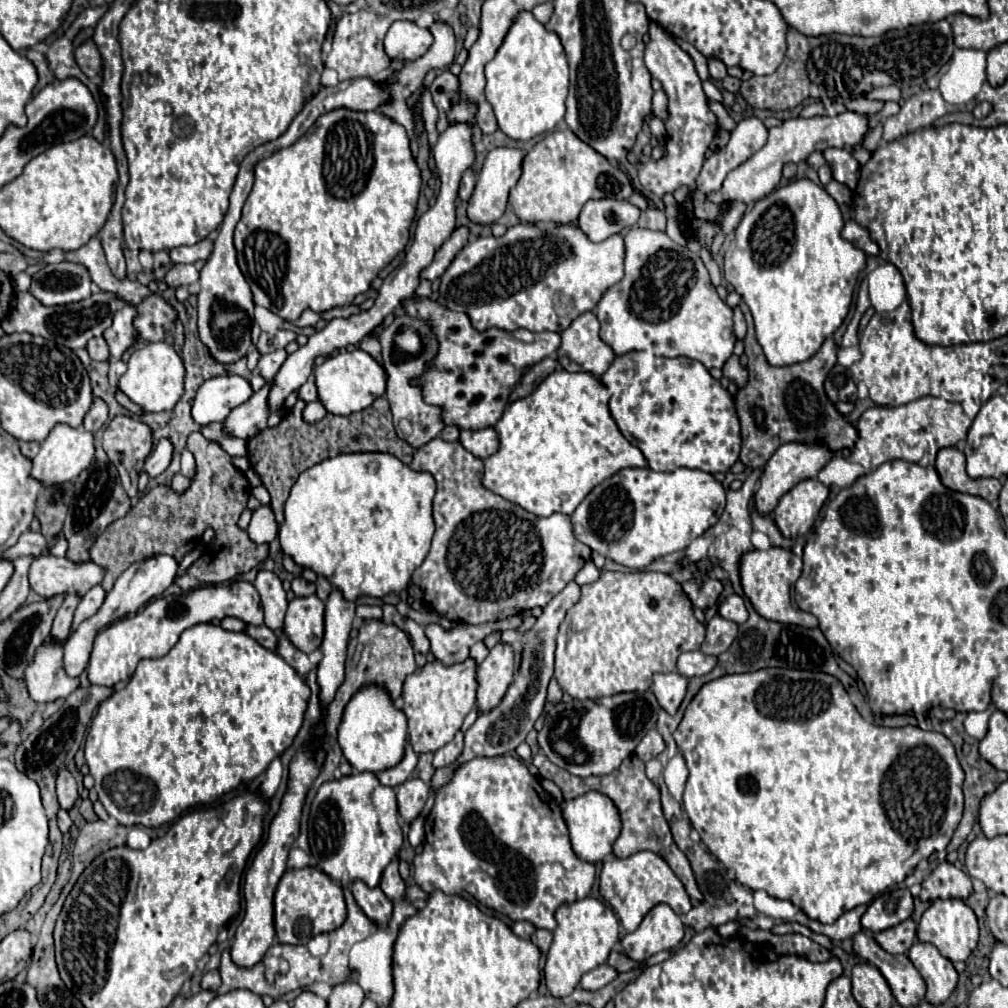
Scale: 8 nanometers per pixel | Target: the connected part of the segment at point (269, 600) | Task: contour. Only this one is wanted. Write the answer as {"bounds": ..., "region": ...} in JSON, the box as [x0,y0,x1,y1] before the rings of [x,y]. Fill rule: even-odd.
{"bounds":[253,569,287,631],"region":[[[261,569],[257,573],[257,579],[253,585],[261,597],[265,625],[273,631],[283,629],[283,619],[285,619],[285,611],[287,611],[287,597],[285,597],[285,589],[281,585],[281,579],[275,573]]]}

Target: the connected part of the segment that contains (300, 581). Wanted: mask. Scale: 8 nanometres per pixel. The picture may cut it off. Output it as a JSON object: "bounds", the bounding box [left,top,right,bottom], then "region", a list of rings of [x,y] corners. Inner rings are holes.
{"bounds":[291,577,315,597],"region":[[[295,577],[291,581],[291,589],[295,591],[295,595],[305,597],[305,595],[313,595],[315,593],[315,583],[311,583],[311,581],[303,579],[303,577]]]}

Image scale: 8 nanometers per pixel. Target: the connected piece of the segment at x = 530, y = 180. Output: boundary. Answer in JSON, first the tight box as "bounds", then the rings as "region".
{"bounds":[509,129,631,225],"region":[[[563,129],[547,133],[523,157],[521,177],[509,193],[509,203],[513,213],[525,223],[551,221],[565,225],[577,221],[581,207],[589,199],[629,199],[631,193],[631,181],[617,165],[611,165],[571,129]]]}

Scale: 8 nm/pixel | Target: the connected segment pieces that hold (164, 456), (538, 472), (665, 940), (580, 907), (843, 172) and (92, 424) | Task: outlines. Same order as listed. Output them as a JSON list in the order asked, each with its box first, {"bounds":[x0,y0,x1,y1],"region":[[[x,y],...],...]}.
[{"bounds":[143,439,173,479],"region":[[[161,439],[153,453],[147,457],[145,465],[143,465],[143,471],[153,479],[157,477],[159,473],[163,473],[167,467],[169,467],[169,461],[171,461],[171,451],[173,451],[173,445],[167,441],[167,439]]]},{"bounds":[483,371,647,517],"region":[[[553,371],[531,395],[511,403],[503,417],[497,421],[495,431],[501,445],[495,455],[485,459],[483,485],[537,517],[549,517],[557,511],[571,515],[575,507],[587,497],[587,493],[601,481],[609,479],[625,467],[647,467],[643,453],[621,435],[617,423],[613,421],[607,407],[609,397],[609,389],[593,373]]]},{"bounds":[621,903,683,961],"region":[[[665,903],[655,905],[641,921],[641,925],[621,939],[623,953],[635,961],[645,961],[651,955],[675,949],[683,939],[681,917]]]},{"bounds":[543,897,619,997],"region":[[[593,897],[561,905],[555,913],[555,919],[559,925],[553,931],[553,943],[547,953],[543,975],[549,995],[565,997],[573,993],[573,989],[579,985],[583,973],[607,961],[611,947],[619,941],[619,921],[603,901],[597,901]]]},{"bounds":[823,147,859,189],"region":[[[827,147],[823,149],[823,157],[833,171],[833,179],[847,185],[849,189],[855,189],[859,181],[859,163],[853,159],[853,155],[847,149]]]},{"bounds":[83,397,107,433],"region":[[[95,397],[91,409],[87,411],[87,415],[83,419],[83,429],[95,433],[105,425],[105,421],[107,421],[107,403],[103,399]]]}]

